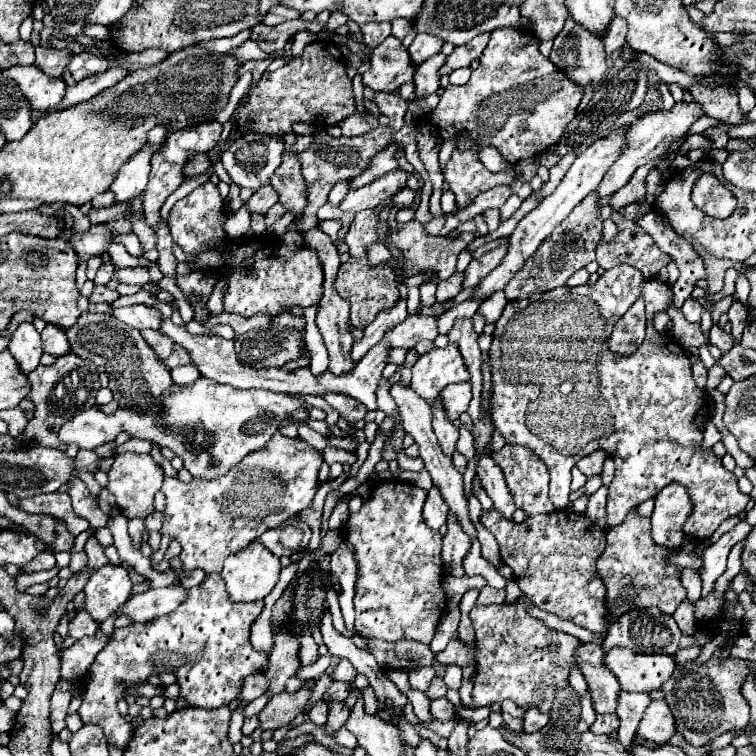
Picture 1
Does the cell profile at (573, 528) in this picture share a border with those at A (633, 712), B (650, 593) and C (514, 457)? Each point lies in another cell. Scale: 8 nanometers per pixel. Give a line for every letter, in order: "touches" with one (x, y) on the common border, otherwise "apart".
A: apart
B: touches (602, 580)
C: touches (542, 514)

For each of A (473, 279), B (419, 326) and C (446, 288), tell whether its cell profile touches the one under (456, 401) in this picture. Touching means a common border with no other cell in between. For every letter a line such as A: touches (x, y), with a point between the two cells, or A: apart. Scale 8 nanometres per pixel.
A: apart
B: apart
C: apart

